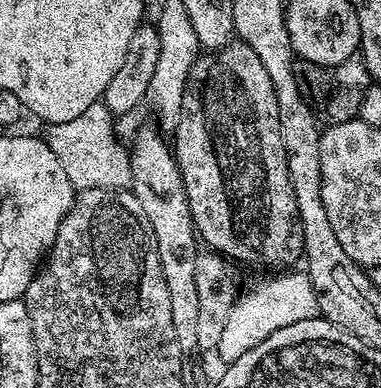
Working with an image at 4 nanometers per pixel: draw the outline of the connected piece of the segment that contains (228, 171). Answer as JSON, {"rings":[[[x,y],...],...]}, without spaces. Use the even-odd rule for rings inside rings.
{"rings":[[[236,39],[223,45],[215,51],[205,52],[197,56],[192,64],[192,70],[188,76],[188,82],[184,88],[184,98],[180,108],[179,117],[175,118],[176,141],[174,140],[174,152],[176,163],[180,166],[180,174],[186,187],[186,195],[190,203],[190,215],[196,224],[196,232],[199,240],[204,241],[209,250],[215,251],[225,258],[238,261],[249,261],[252,265],[284,265],[280,267],[292,267],[295,261],[299,262],[304,255],[304,240],[300,234],[300,216],[298,215],[298,203],[294,199],[294,187],[290,181],[290,171],[286,163],[286,147],[282,143],[282,127],[278,119],[278,95],[274,95],[274,83],[270,83],[270,75],[266,67],[262,67],[262,59],[254,55],[250,46]]]}

